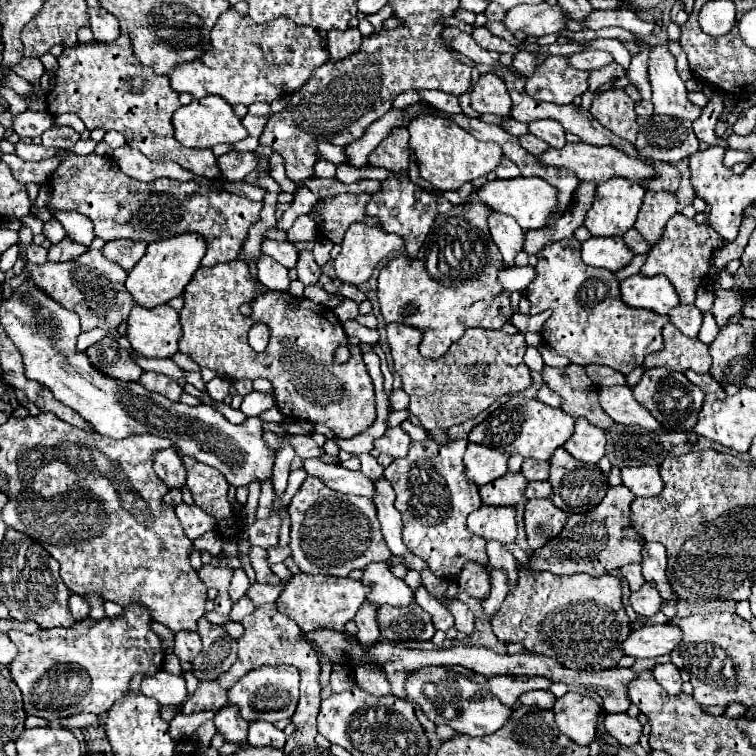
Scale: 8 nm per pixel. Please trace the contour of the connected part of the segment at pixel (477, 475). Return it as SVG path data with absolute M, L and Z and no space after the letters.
M468 443L466 455L464 455L466 475L476 485L486 485L486 483L502 477L508 471L508 459L510 459L508 455L504 455L492 447Z

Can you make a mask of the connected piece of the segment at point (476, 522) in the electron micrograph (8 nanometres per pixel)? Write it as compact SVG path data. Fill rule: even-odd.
M482 505L468 515L468 529L486 541L494 539L500 543L514 543L516 531L516 509L514 507L488 507Z

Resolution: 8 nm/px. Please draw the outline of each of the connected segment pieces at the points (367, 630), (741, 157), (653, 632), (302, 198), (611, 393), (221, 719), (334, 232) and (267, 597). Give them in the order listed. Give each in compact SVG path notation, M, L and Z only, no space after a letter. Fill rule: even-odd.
M364 601L354 617L356 625L358 625L358 639L362 645L372 645L378 641L380 637L380 631L378 631L378 623L376 623L376 611L378 611L378 605L376 603L370 603L370 601Z
M728 149L726 155L724 155L724 159L722 159L722 163L724 163L726 167L732 167L732 165L736 165L736 163L740 163L740 161L750 163L752 159L750 159L748 153L744 153L744 151L732 151L732 149Z
M672 623L644 625L630 633L630 637L622 643L622 649L626 655L632 655L636 659L660 657L678 647L680 639L682 639L680 629Z
M305 187L298 188L294 194L290 207L283 213L282 217L280 217L280 221L276 223L276 229L280 229L280 231L288 231L298 216L309 214L311 212L317 201L318 197L316 198L316 195L311 191Z
M626 385L620 387L602 387L598 389L598 399L600 407L616 421L622 425L638 425L644 429L662 429L660 423L650 415L648 409L636 403L632 397L632 391Z
M222 707L218 711L218 715L214 717L214 725L216 731L224 737L224 741L228 743L238 743L238 745L246 745L248 741L248 721L244 721L240 717L238 707Z
M344 193L336 195L332 199L320 201L320 205L310 213L314 219L322 219L320 233L322 237L330 239L332 243L342 243L342 237L350 223L368 223L376 225L374 219L364 215L366 203L370 201L370 195L354 195L354 193Z
M282 581L280 585L258 585L258 583L254 583L254 585L250 585L250 589L248 589L248 597L254 601L254 605L256 607L260 607L260 605L264 605L264 603L274 603L276 599L278 599L278 595L280 595L280 591L284 589L284 585L286 585L286 581Z

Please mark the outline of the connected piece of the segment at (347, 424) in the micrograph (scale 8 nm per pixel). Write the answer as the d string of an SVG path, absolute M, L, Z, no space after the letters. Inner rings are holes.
M234 259L230 263L222 263L216 267L200 267L196 275L192 277L192 283L182 293L184 297L184 309L180 311L180 323L182 323L182 339L180 339L180 353L186 353L194 363L200 367L208 367L216 371L220 377L236 381L236 379L268 379L274 387L274 397L278 409L288 417L296 421L310 421L320 423L330 429L340 439L350 439L364 429L368 429L376 421L376 405L374 405L374 385L366 371L366 365L362 361L360 347L350 345L350 359L346 363L336 363L334 353L338 347L348 345L348 337L338 321L338 317L332 313L332 309L318 305L304 297L294 297L288 291L272 291L264 285L260 285L252 275L244 259ZM242 303L248 303L252 307L252 315L244 317L240 315L238 307ZM264 323L270 329L270 341L268 347L262 353L256 353L248 345L248 331L252 325Z

